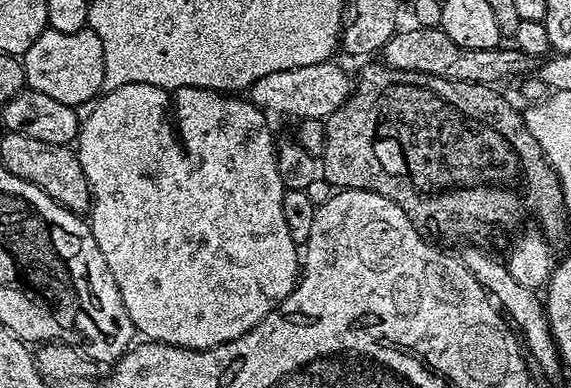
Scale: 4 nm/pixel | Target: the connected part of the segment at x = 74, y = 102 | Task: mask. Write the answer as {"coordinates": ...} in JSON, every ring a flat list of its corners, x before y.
{"coordinates":[[87,27,73,33,45,29,22,55,22,64,27,88,42,91,42,95,50,95,58,103,75,107,99,98,104,89,102,39]]}

